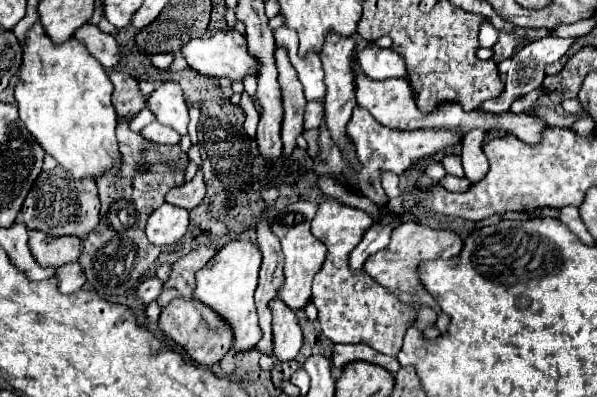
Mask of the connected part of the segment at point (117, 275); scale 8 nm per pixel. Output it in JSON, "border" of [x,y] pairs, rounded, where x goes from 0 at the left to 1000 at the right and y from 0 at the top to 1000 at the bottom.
{"border":[[[218,292],[198,302],[194,343],[204,383],[204,453],[164,453],[168,489],[168,564],[151,584],[137,620],[137,640],[131,665],[144,695],[144,725],[161,736],[168,751],[181,761],[194,761],[198,746],[211,741],[224,715],[261,665],[268,645],[268,625],[251,615],[241,589],[245,554],[251,534],[275,514],[275,494],[308,463],[308,433],[278,433],[278,423],[261,423],[245,443],[224,443],[224,403],[231,403],[231,383],[245,368],[245,353],[218,327]]]}

